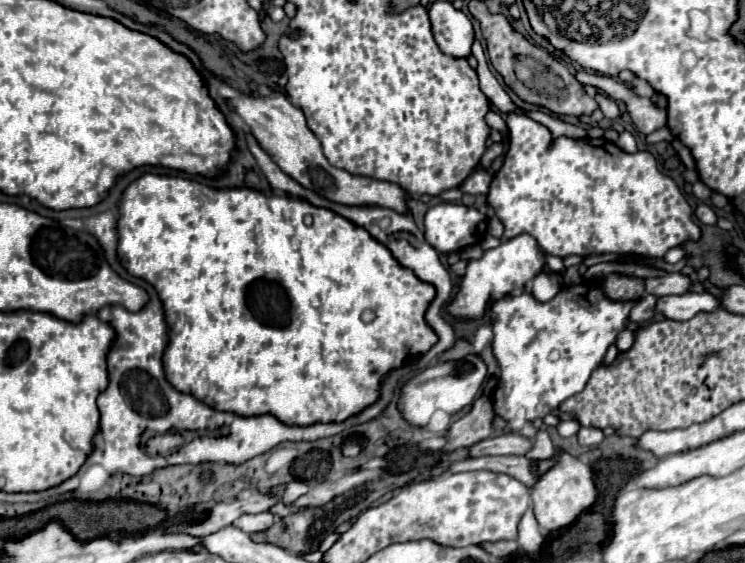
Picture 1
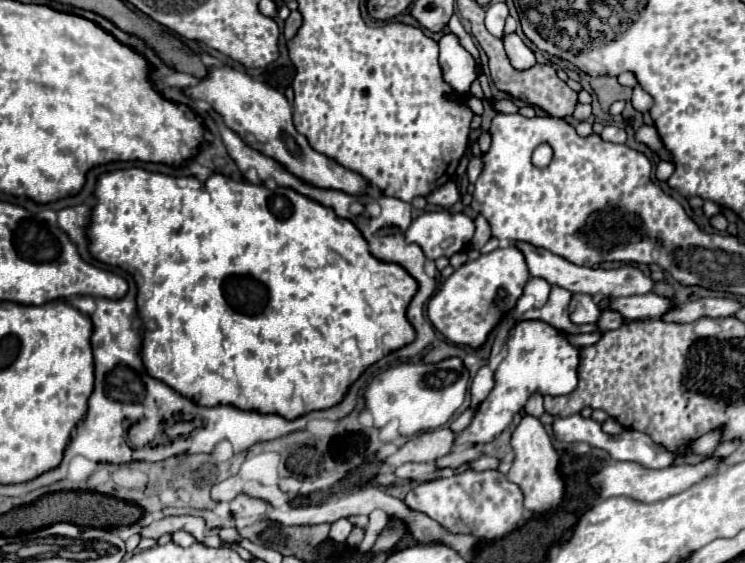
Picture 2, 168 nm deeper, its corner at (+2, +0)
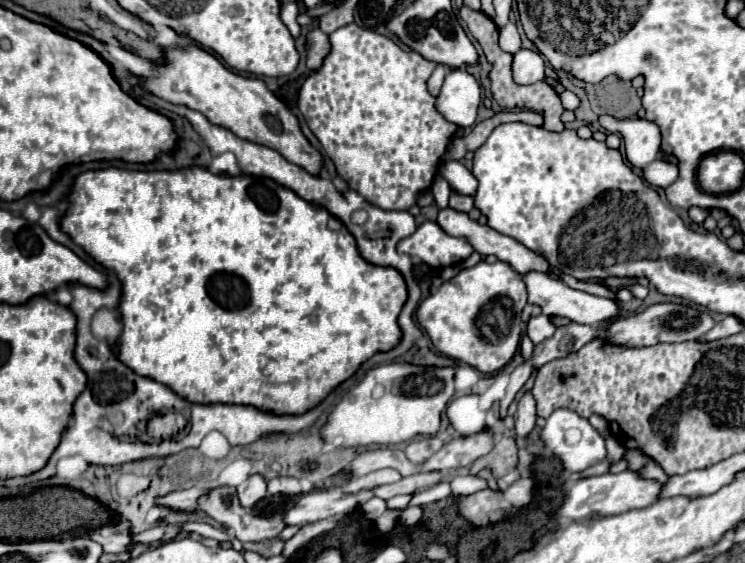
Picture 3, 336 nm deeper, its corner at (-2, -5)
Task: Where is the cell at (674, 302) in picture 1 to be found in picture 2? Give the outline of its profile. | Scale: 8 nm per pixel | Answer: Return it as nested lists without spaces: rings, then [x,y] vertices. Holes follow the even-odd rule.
[[[642,294],[642,296],[626,296],[626,298],[610,298],[608,310],[622,314],[626,320],[644,320],[644,318],[660,318],[666,310],[670,310],[672,302],[656,296],[656,294]]]

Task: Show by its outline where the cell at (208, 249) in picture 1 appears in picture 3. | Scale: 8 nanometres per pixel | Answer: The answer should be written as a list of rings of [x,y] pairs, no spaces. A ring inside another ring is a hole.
[[[112,167],[102,171],[86,171],[76,177],[70,193],[70,209],[64,213],[60,225],[76,245],[80,245],[102,267],[116,271],[122,281],[120,311],[124,331],[120,335],[118,359],[124,365],[142,377],[168,385],[174,393],[190,403],[236,403],[250,405],[260,411],[272,411],[274,415],[302,415],[304,411],[310,411],[322,403],[372,355],[392,351],[402,341],[398,315],[408,299],[408,289],[400,271],[392,267],[378,267],[362,259],[356,241],[346,227],[338,231],[328,227],[330,217],[332,215],[324,207],[300,199],[294,191],[266,177],[224,177],[202,167],[182,171],[126,171]]]

